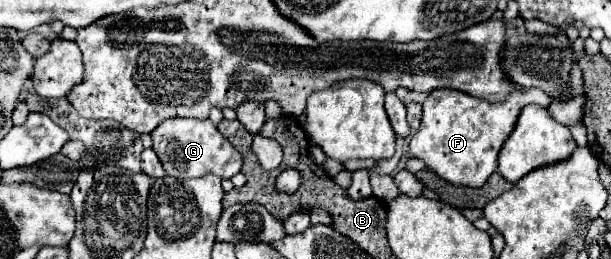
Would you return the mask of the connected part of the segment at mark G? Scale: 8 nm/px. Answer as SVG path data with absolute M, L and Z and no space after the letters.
M170 118L164 120L158 128L154 128L152 148L158 154L168 176L176 176L178 180L198 178L206 174L216 174L220 178L232 178L242 168L240 152L218 132L218 128L206 120L188 120L188 118Z

